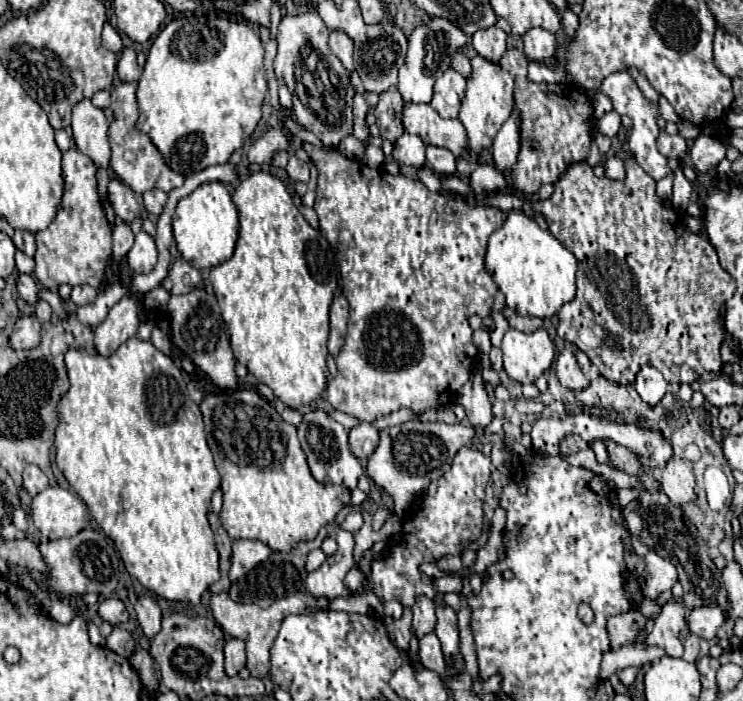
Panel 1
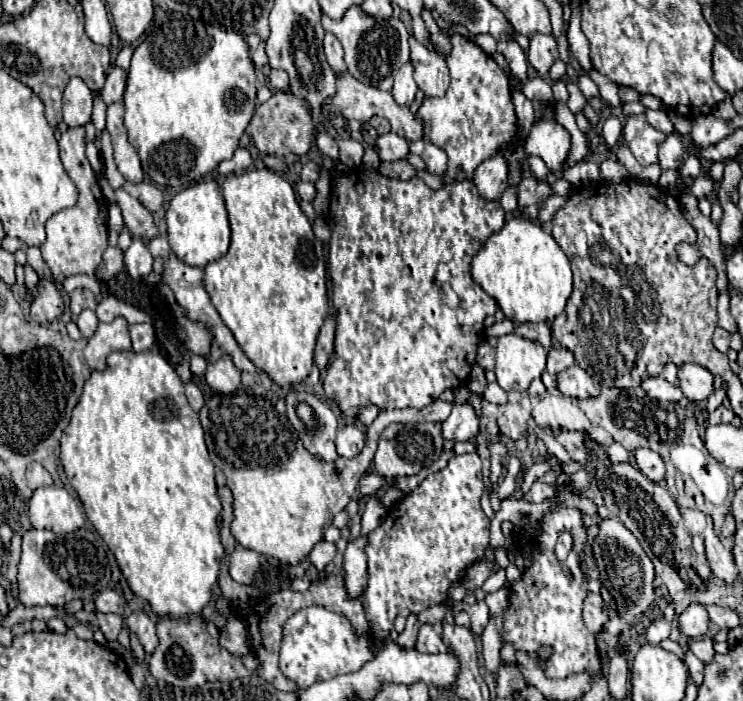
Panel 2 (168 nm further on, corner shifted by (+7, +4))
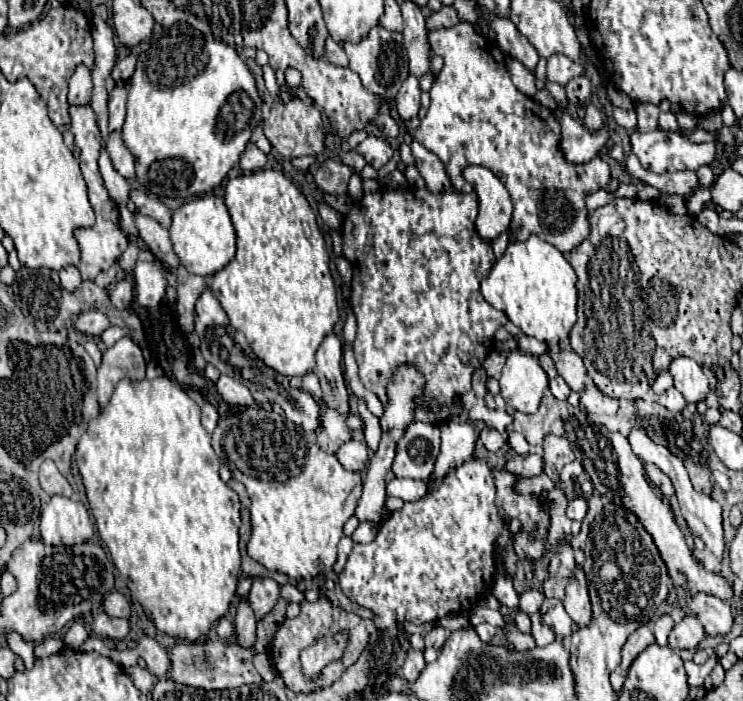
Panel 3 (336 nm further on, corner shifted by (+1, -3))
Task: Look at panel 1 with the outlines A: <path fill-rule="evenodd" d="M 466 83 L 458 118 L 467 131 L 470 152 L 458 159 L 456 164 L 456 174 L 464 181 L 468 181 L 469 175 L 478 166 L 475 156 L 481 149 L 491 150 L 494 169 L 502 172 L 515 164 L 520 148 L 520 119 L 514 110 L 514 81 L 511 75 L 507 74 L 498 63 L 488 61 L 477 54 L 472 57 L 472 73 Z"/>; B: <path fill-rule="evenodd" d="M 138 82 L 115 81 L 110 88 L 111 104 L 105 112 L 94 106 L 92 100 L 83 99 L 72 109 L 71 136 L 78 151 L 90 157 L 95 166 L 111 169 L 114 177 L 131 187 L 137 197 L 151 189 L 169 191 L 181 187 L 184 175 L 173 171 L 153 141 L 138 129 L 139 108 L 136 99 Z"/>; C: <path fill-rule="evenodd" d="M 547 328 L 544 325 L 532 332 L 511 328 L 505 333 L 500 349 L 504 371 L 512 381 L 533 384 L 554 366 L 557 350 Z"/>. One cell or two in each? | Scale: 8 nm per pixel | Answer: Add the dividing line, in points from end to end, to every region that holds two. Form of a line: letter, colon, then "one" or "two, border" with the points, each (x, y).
A: two, border (514, 110), (494, 134), (491, 139), (490, 148)
B: two, border (104, 112), (108, 123), (110, 168)
C: one

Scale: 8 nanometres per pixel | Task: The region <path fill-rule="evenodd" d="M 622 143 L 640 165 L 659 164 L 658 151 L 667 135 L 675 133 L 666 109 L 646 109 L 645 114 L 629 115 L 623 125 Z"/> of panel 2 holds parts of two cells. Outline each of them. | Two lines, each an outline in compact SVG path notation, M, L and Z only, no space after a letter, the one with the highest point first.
M646 109L645 112L646 120L652 127L663 131L666 135L675 133L674 126L672 121L669 118L669 115L666 112L666 109Z
M645 114L629 115L623 127L622 143L628 146L636 161L645 166L659 164L659 147L667 135L652 127Z

